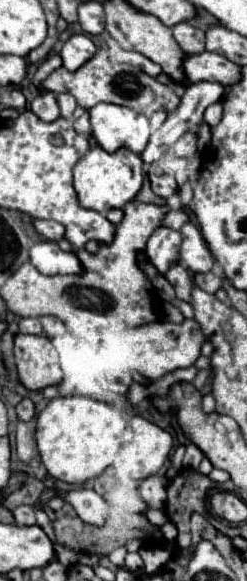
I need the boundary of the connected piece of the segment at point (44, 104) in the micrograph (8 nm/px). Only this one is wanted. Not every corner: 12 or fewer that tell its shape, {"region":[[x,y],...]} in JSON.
{"region":[[51,91],[31,101],[31,111],[41,121],[55,121],[59,105]]}

